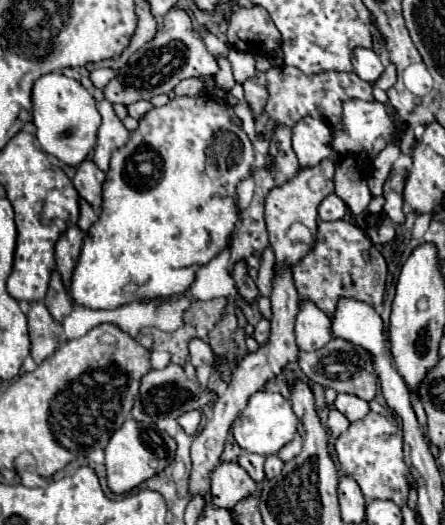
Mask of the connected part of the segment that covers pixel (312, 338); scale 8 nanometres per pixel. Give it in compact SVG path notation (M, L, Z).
M312 300L300 302L294 336L298 348L304 352L312 352L330 342L332 336L328 336L328 316Z

